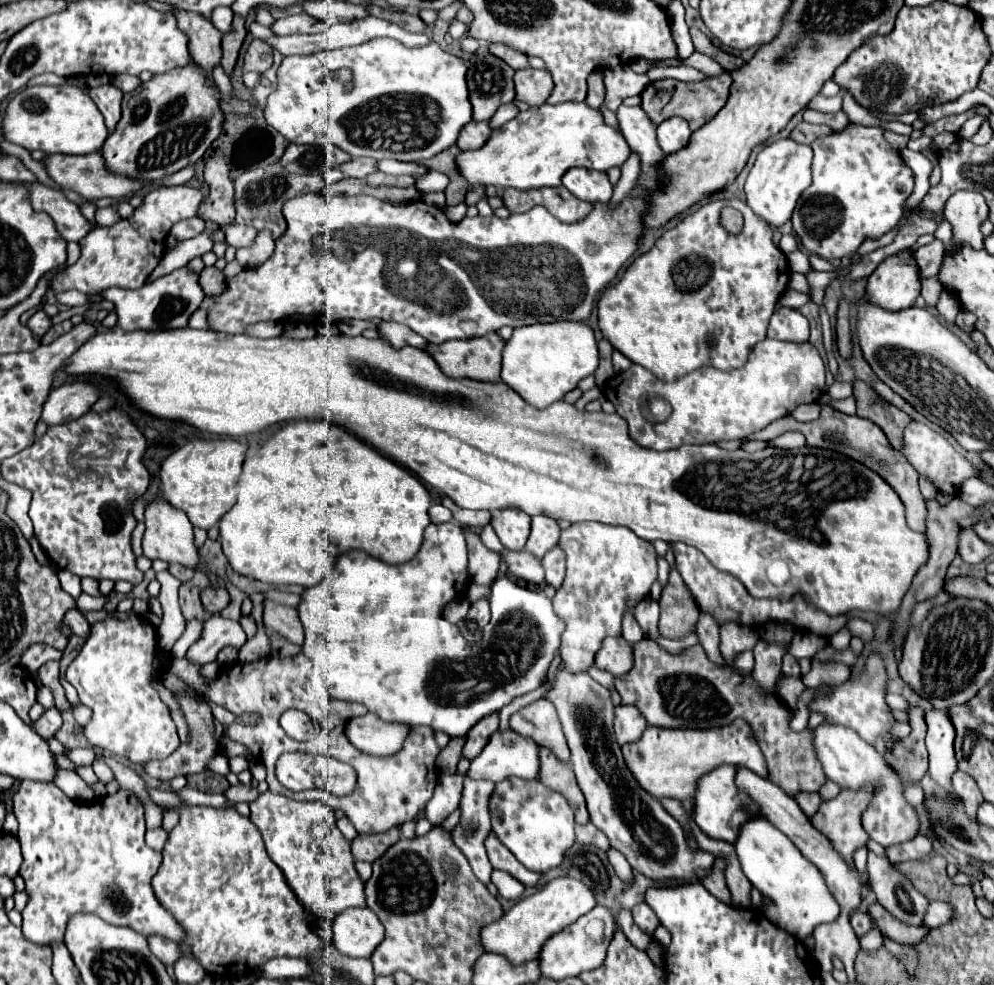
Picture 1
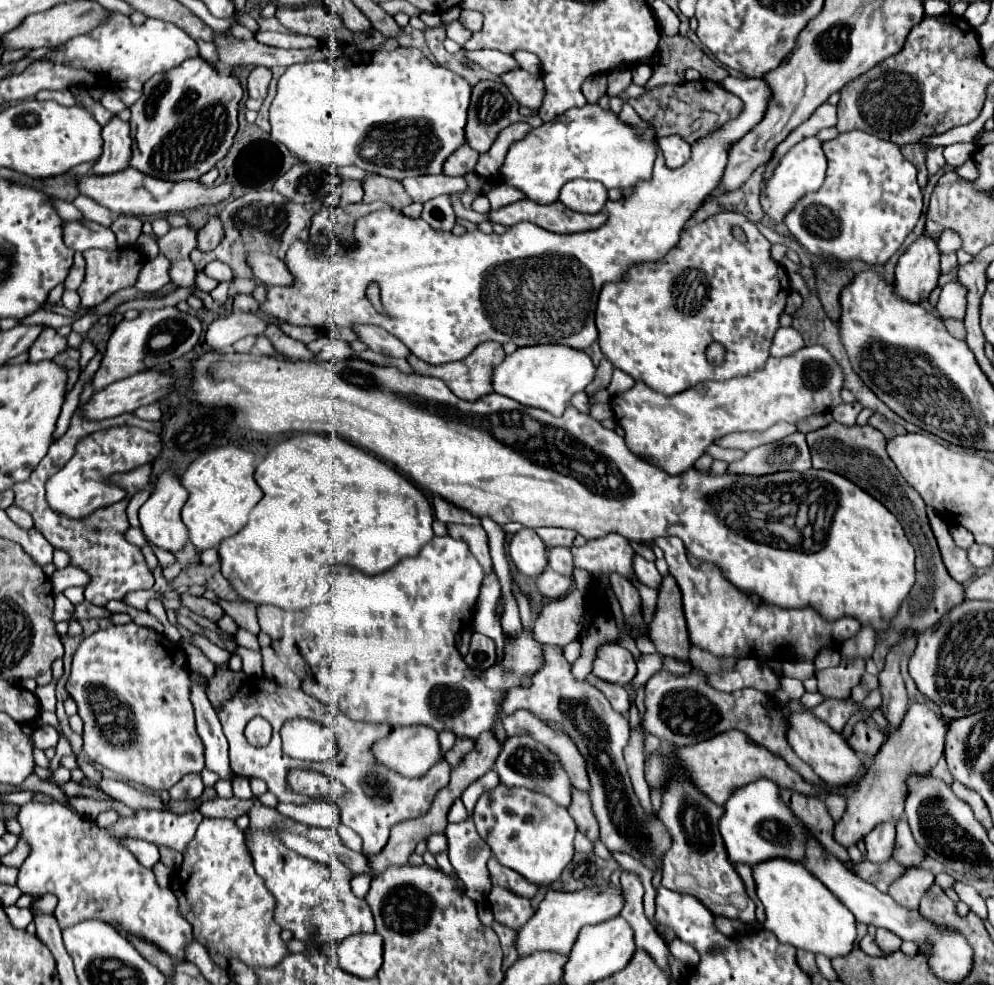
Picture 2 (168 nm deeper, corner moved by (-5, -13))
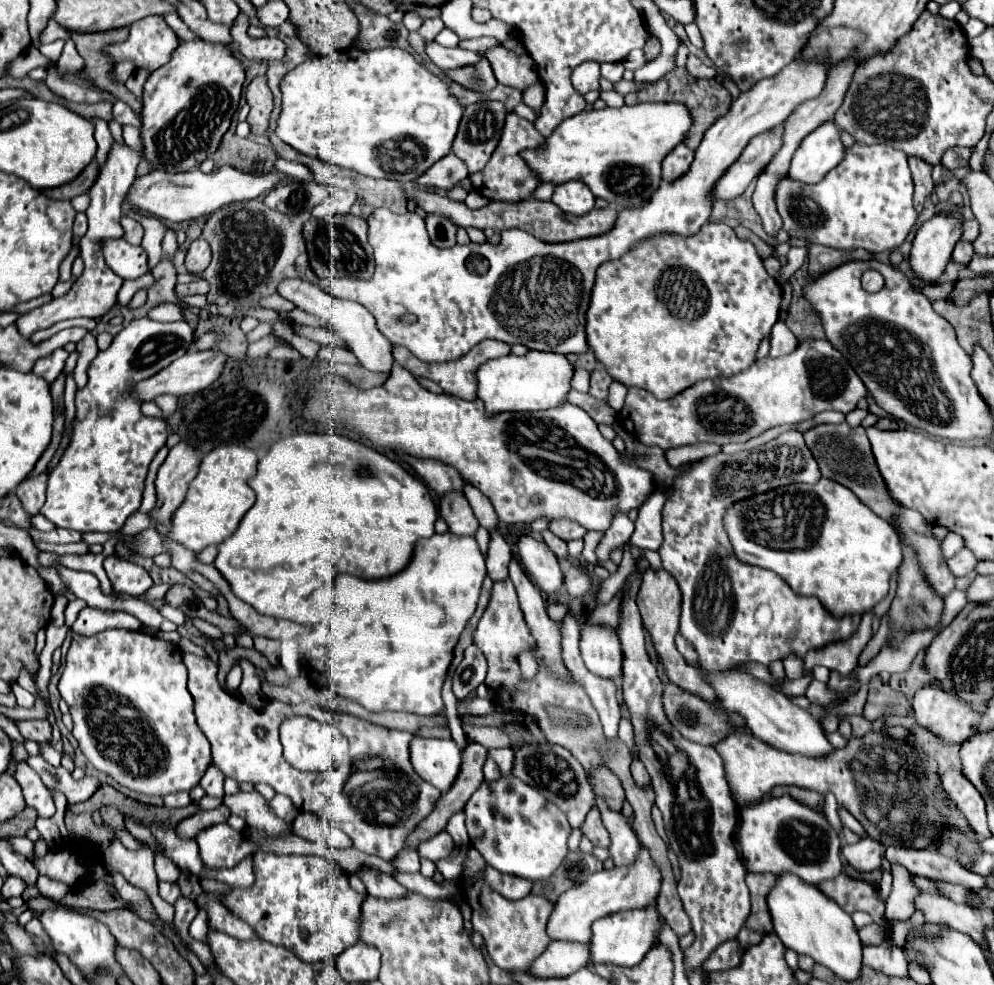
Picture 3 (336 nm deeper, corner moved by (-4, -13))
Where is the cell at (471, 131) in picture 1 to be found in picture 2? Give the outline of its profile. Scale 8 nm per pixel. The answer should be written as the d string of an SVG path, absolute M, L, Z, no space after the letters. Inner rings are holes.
M465 144L447 158L447 162L443 164L443 172L447 176L463 176L463 174L475 170L477 158L479 158L479 152L475 152L469 144Z

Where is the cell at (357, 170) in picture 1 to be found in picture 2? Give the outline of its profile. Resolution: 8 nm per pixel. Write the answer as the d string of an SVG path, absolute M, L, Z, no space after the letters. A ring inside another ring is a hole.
M349 178L343 180L339 192L341 192L341 200L349 202L349 204L361 202L361 198L363 198L363 186L359 180L349 180Z

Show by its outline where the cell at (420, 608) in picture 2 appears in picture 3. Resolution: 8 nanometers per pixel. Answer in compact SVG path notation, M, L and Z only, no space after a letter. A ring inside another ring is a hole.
M446 532L446 534L434 534L430 538L422 538L416 544L416 550L414 550L414 556L412 556L410 564L398 576L392 576L392 578L386 578L386 580L358 580L356 576L350 576L350 574L338 576L336 582L334 582L334 592L332 592L332 618L326 624L322 622L322 624L312 626L310 632L306 632L300 638L300 648L304 650L306 660L312 658L312 654L314 654L316 660L324 662L324 666L326 666L326 686L330 690L334 690L336 694L340 694L344 698L354 700L356 704L360 704L368 712L394 710L394 712L410 712L410 714L420 714L420 716L432 716L434 712L438 712L444 706L440 692L442 692L442 684L444 684L444 678L446 678L446 670L452 662L452 650L454 650L462 630L466 628L466 624L468 624L476 610L486 576L487 569L486 564L484 564L484 556L482 556L474 536L456 536L452 532Z

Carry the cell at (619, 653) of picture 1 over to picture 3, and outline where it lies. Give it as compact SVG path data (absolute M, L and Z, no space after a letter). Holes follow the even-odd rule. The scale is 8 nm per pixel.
M584 624L580 630L580 654L592 674L602 678L622 676L622 648L614 630L600 624Z

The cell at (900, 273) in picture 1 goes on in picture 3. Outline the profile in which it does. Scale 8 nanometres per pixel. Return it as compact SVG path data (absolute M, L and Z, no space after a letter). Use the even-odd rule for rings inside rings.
M950 212L934 216L918 228L910 252L910 264L920 278L934 282L944 272L954 246L962 238L962 224L962 214Z

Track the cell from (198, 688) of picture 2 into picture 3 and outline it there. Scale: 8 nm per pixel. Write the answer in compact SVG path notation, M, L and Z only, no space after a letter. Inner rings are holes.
M214 764L208 768L208 772L204 774L204 778L200 780L200 786L204 788L206 796L214 796L214 798L222 798L224 796L224 776L222 772L218 772L218 768L214 768Z

